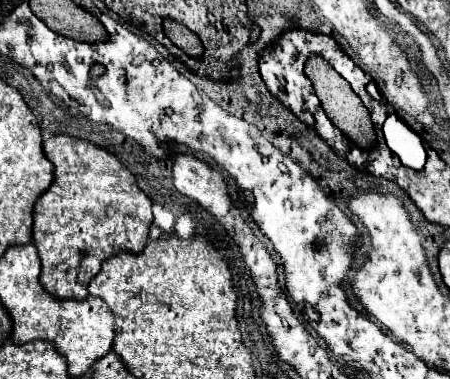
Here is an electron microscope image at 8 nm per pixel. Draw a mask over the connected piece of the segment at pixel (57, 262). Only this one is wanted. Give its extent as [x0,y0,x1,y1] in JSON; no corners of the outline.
[33,134,153,300]

